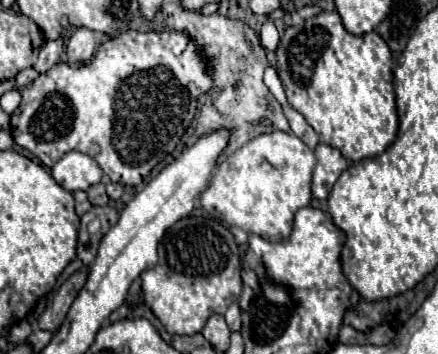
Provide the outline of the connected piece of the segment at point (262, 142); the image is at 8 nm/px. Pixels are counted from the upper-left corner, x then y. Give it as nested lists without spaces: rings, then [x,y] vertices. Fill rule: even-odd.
[[[266,133],[248,141],[242,149],[232,153],[212,175],[210,187],[200,195],[200,205],[208,213],[218,213],[226,225],[242,227],[246,233],[260,235],[266,241],[286,241],[292,233],[294,213],[302,207],[308,207],[312,201],[310,181],[316,167],[314,151],[310,151],[296,135],[292,133]]]

